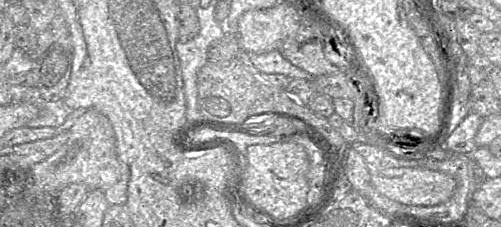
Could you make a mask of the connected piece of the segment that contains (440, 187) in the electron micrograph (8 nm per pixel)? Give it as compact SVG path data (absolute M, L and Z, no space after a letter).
M424 167L388 168L371 176L372 186L390 200L408 206L433 206L448 201L457 187L450 175Z

